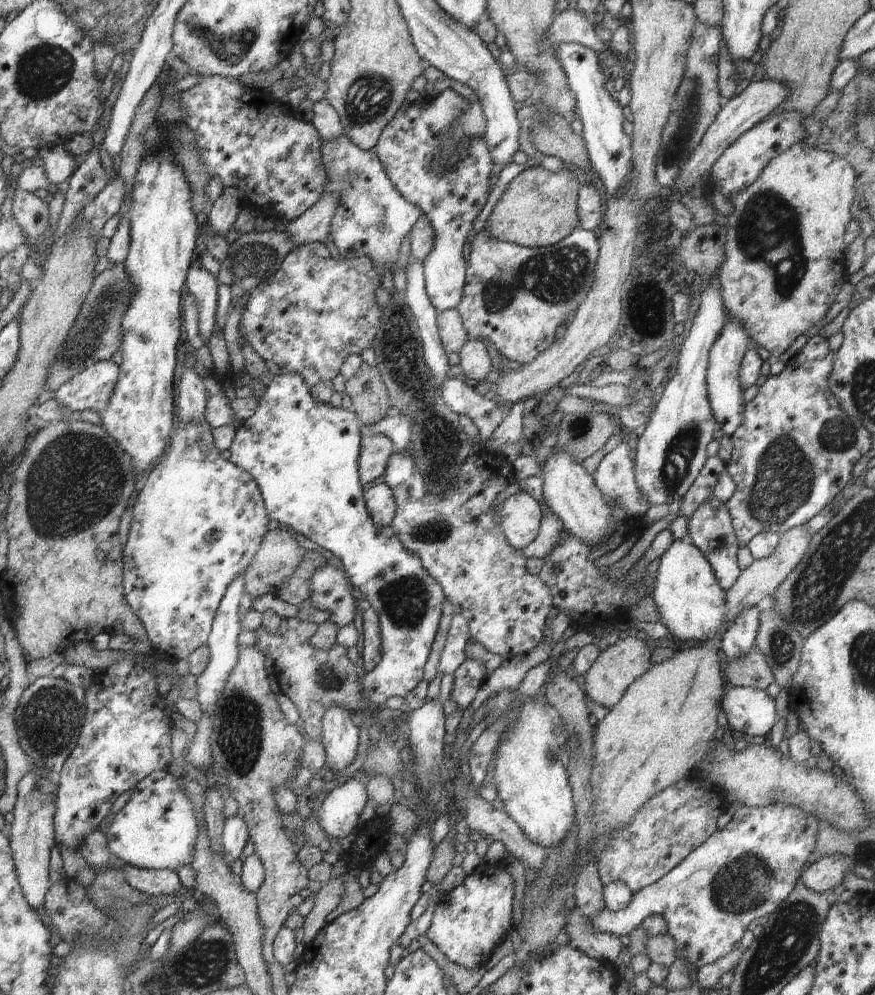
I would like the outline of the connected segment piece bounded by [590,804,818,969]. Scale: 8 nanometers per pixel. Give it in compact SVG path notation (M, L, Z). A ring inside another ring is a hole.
M796 806L741 807L726 828L717 829L669 874L634 894L625 910L612 912L604 909L590 919L590 924L600 932L620 937L630 934L652 914L660 914L667 923L667 934L674 940L678 955L700 969L733 952L753 920L772 914L788 898L800 879L804 864L816 850L816 842L816 818L804 814Z

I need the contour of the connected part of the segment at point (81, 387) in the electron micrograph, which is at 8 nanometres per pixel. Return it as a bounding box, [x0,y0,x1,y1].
[56,361,119,415]

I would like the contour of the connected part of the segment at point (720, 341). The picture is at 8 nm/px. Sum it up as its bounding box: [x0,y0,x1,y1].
[707,312,753,437]

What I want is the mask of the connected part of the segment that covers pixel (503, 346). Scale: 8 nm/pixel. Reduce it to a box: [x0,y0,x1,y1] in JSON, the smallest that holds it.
[457,228,599,364]

